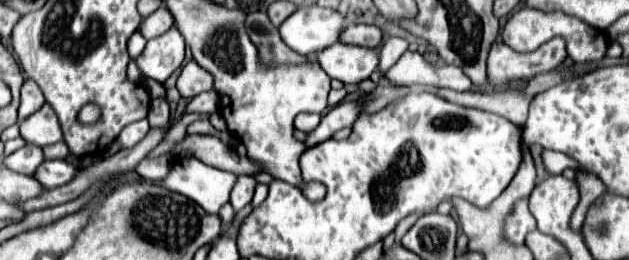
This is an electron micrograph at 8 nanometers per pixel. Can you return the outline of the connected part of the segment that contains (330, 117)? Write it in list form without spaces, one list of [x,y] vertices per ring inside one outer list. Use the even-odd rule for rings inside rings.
[[[368,94],[360,96],[360,98],[354,100],[354,102],[342,102],[342,104],[334,106],[334,108],[332,108],[324,118],[322,118],[322,124],[320,124],[316,130],[308,132],[304,144],[306,144],[306,146],[316,146],[316,144],[320,144],[320,142],[332,138],[334,132],[338,132],[340,128],[352,126],[354,120],[358,118],[358,116],[356,116],[358,102],[362,102],[364,98],[368,98]]]

